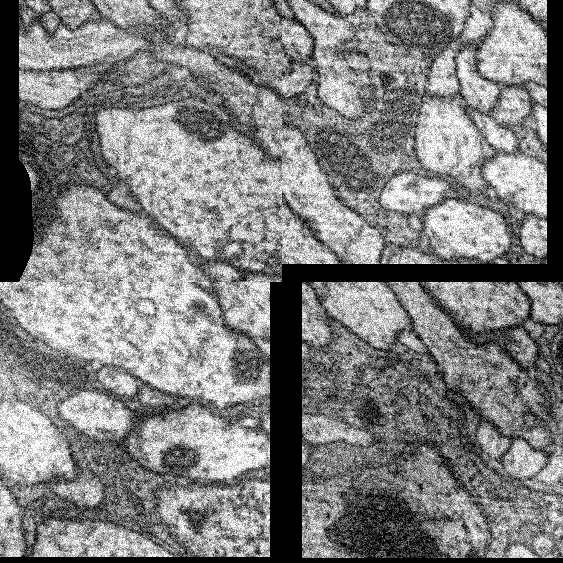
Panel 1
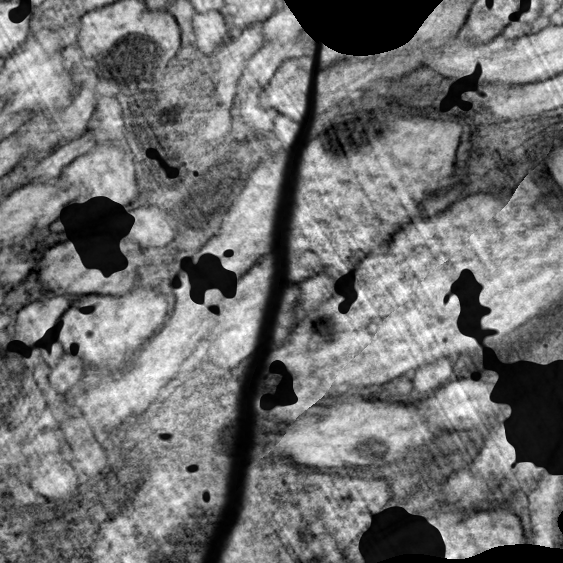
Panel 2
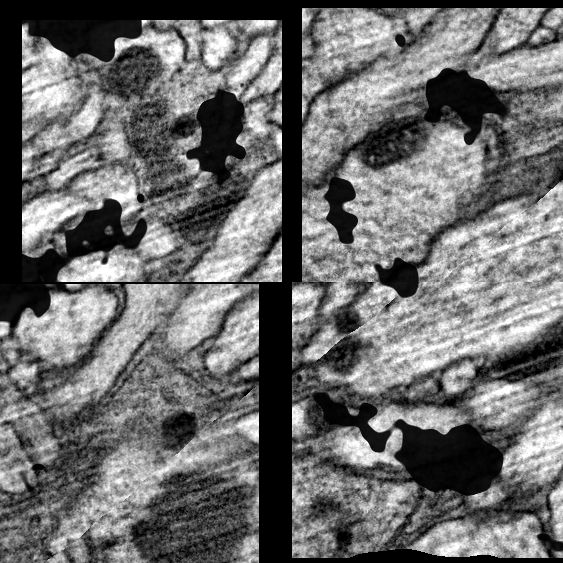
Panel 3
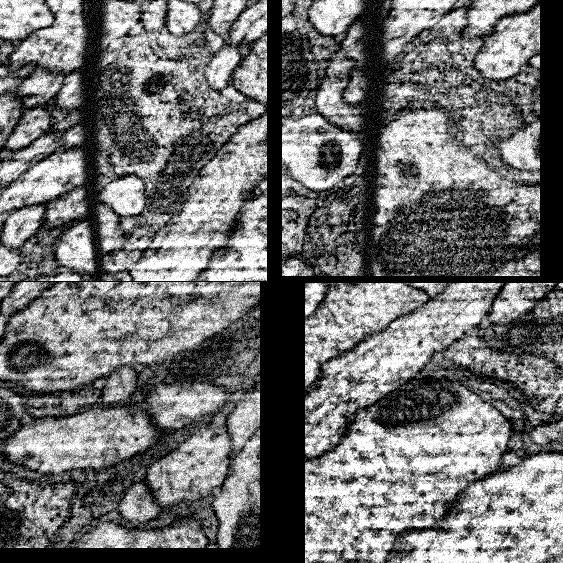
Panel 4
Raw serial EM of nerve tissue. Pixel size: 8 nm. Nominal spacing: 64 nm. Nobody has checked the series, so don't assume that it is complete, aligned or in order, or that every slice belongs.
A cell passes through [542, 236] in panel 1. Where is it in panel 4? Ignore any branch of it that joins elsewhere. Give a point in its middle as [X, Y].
[21, 228]

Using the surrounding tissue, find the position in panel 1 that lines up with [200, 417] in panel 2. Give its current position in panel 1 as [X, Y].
[396, 390]

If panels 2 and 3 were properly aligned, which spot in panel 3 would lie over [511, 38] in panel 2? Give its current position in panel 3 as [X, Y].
[536, 45]

